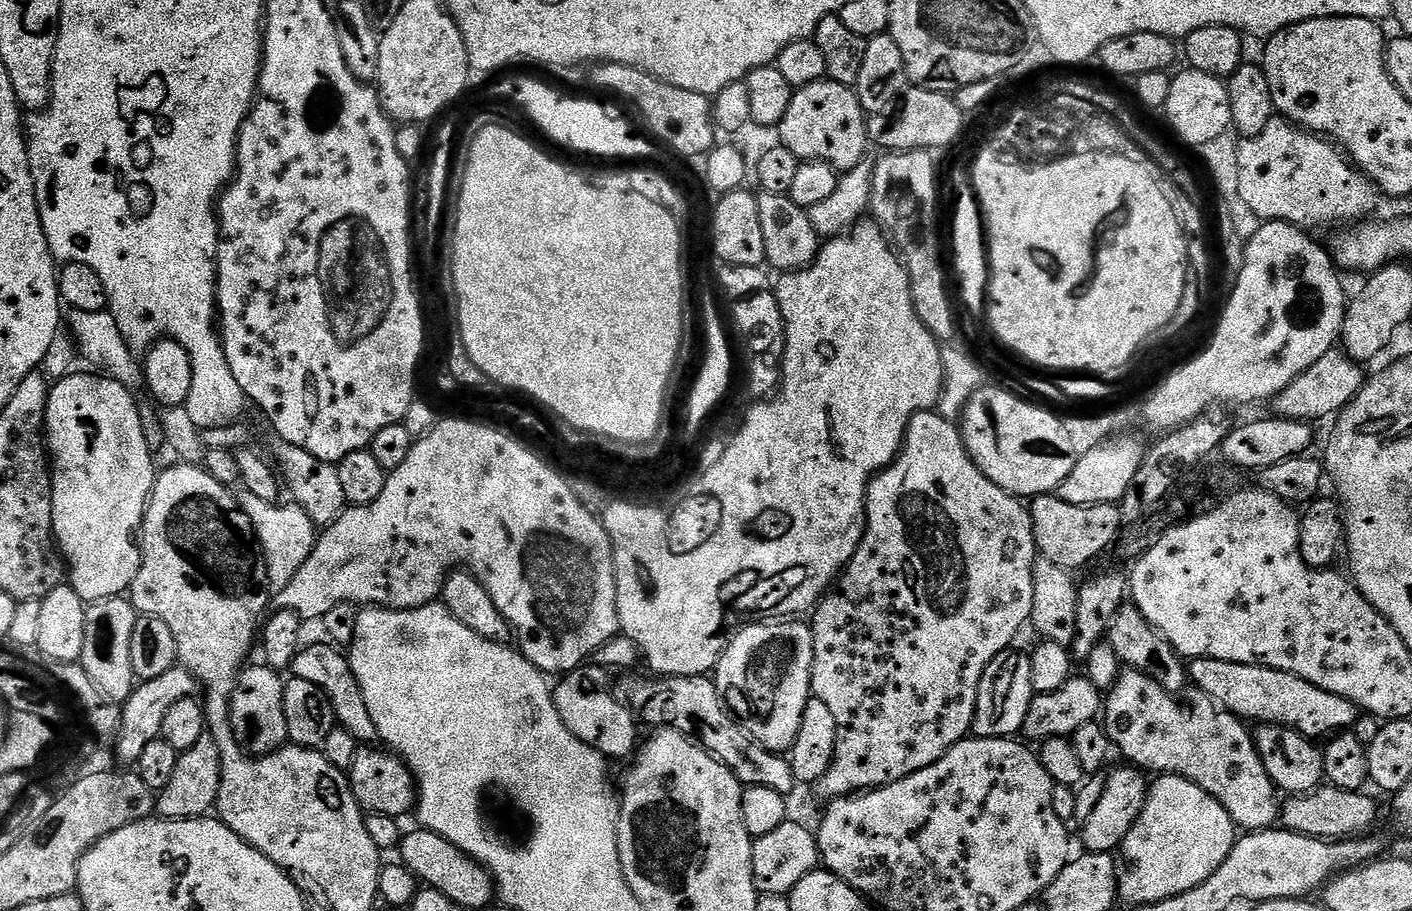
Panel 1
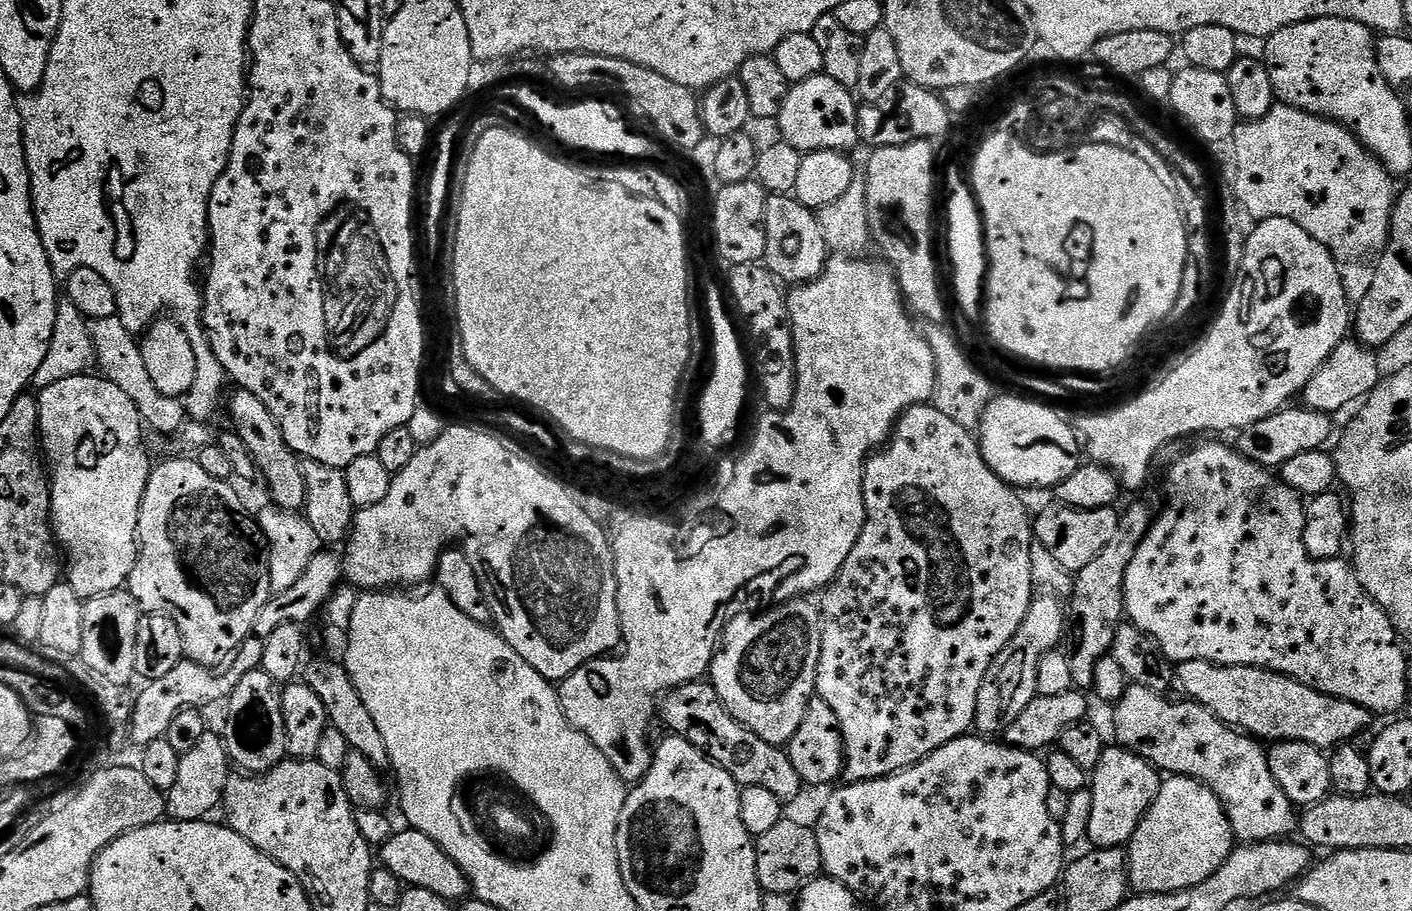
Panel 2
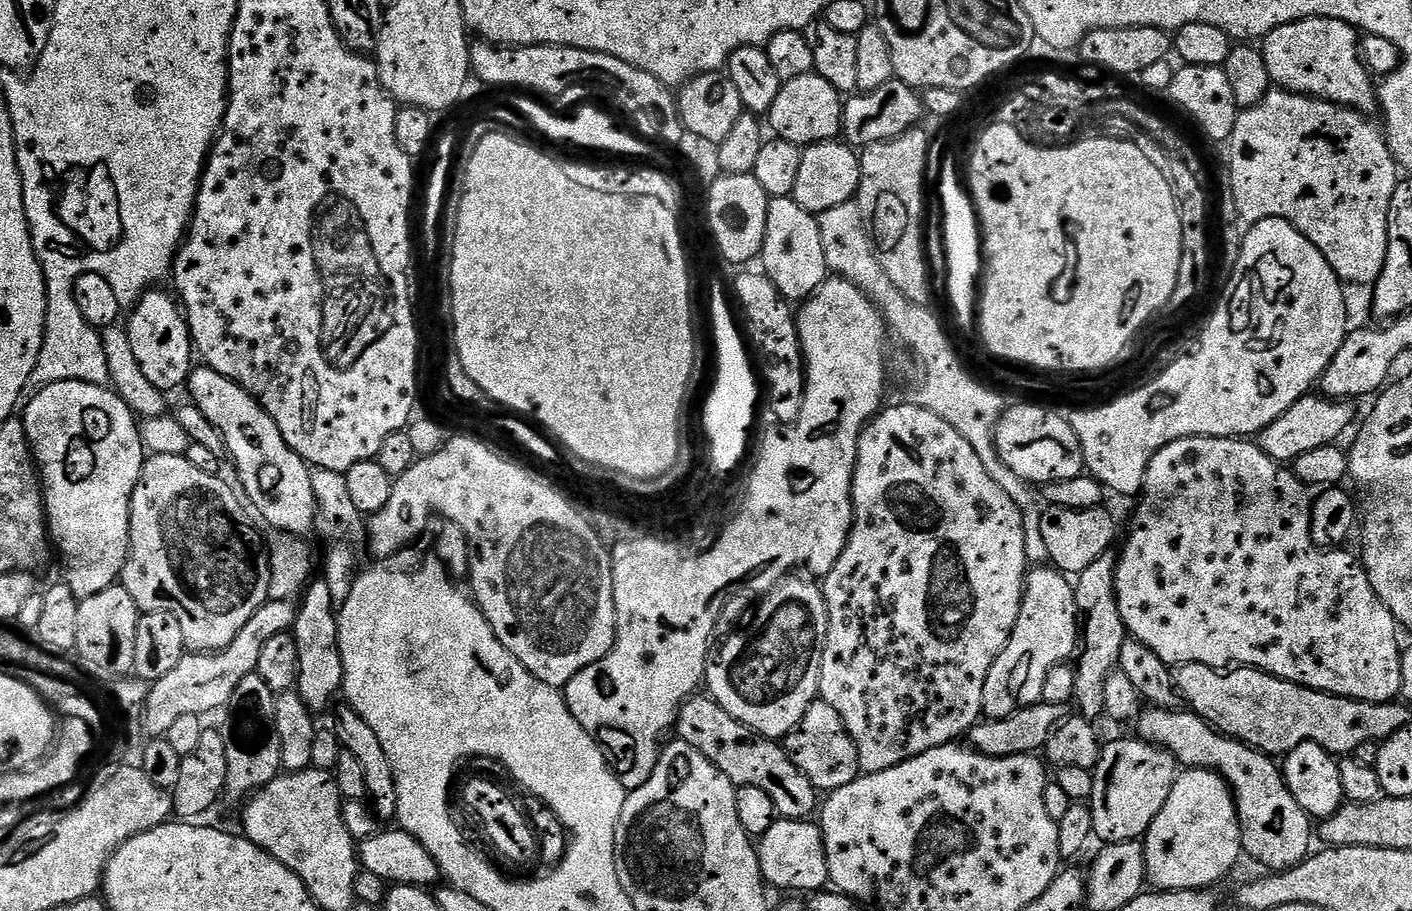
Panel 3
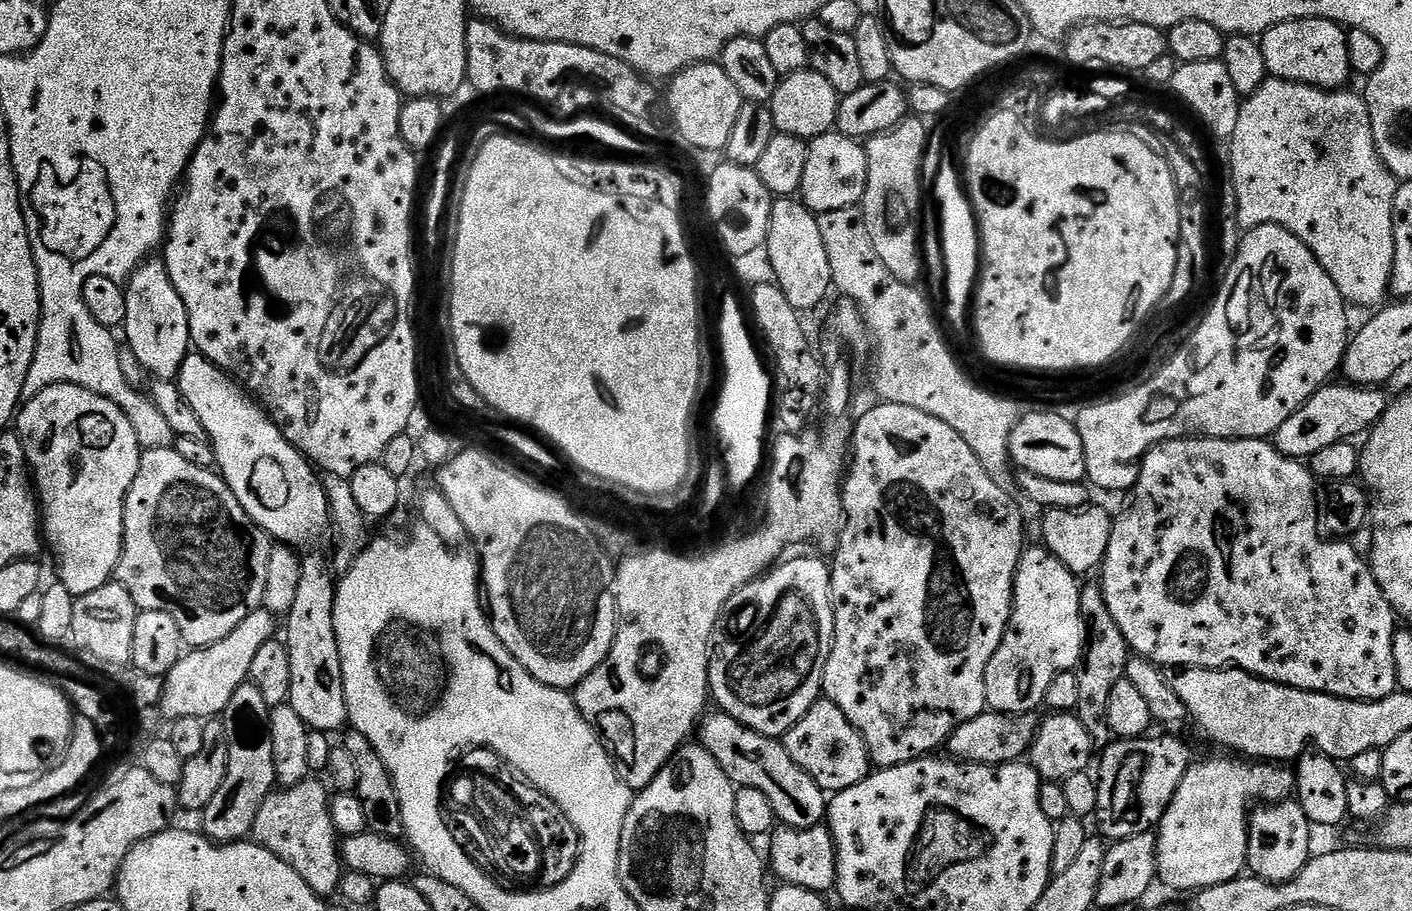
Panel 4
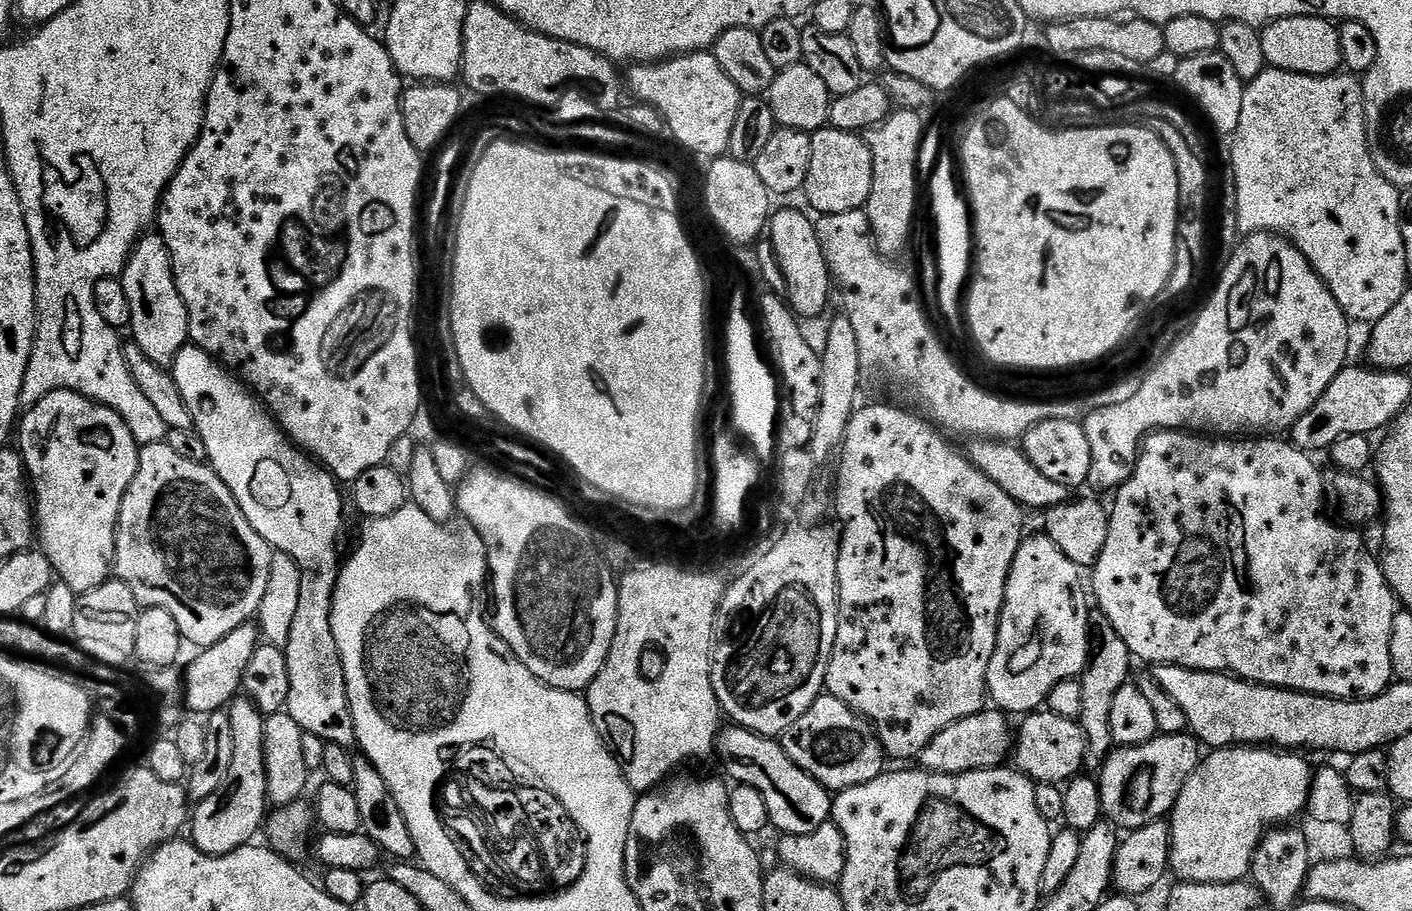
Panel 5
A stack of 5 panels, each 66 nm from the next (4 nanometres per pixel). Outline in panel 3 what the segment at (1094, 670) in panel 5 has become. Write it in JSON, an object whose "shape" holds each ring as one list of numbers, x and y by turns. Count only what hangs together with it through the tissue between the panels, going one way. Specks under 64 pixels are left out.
{"shape":[[1107,552,1086,566,1074,580,1074,602,1076,603,1076,622,1082,637,1082,651,1075,661,1074,694,1072,695,1079,715,1096,722,1104,716,1104,694,1106,678,1117,671,1122,646,1126,639,1126,629,1122,614,1118,610,1116,597,1116,568,1118,558,1115,553]]}

